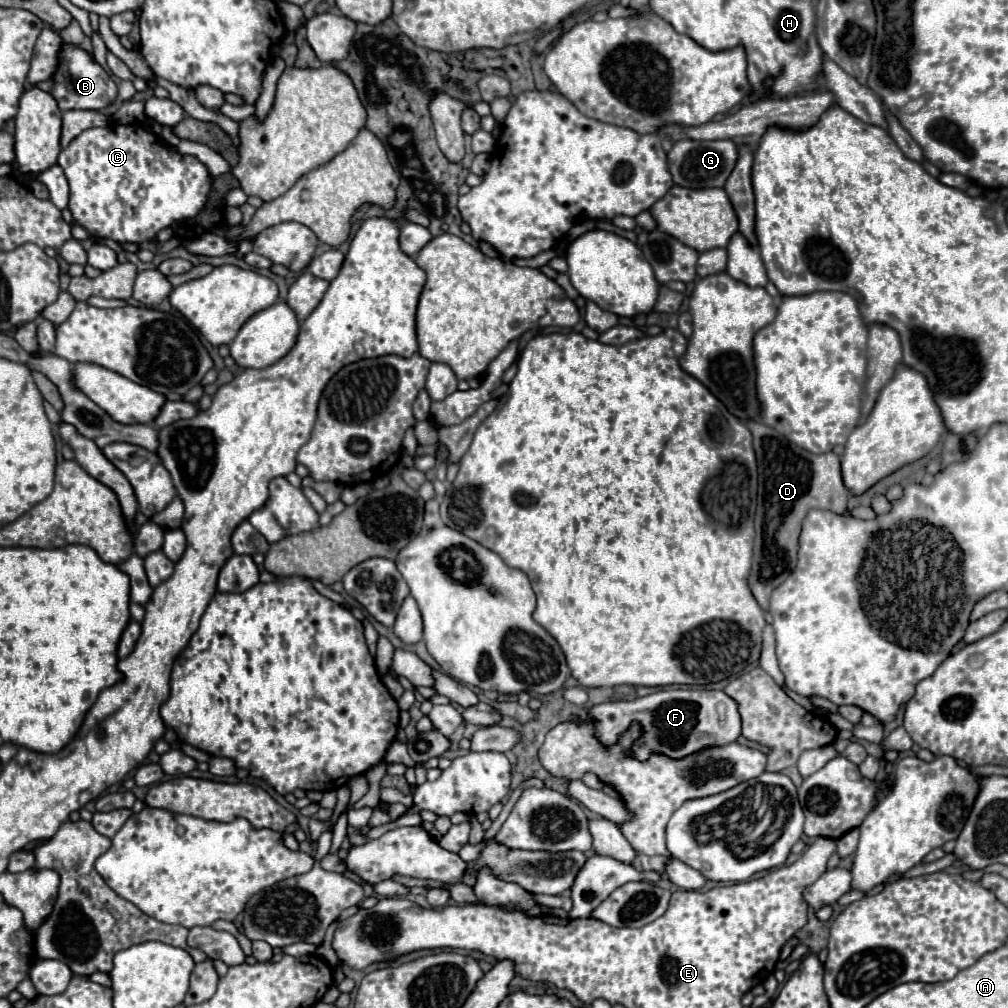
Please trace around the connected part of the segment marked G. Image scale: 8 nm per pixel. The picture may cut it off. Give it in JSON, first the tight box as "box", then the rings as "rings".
{"box":[668,140,740,190],"rings":[[[676,140],[668,152],[668,170],[676,186],[702,190],[702,188],[722,188],[738,162],[740,146],[732,140]]]}

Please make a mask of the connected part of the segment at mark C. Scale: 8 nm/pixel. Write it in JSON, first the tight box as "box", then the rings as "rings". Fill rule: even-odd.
{"box":[58,124,212,242],"rings":[[[112,124],[106,128],[90,128],[82,136],[74,138],[66,150],[62,148],[58,164],[70,182],[70,210],[74,220],[102,238],[112,238],[116,242],[146,242],[156,238],[156,234],[170,226],[172,222],[194,218],[206,204],[212,178],[204,164],[192,156],[180,156],[176,148],[166,146],[158,136],[150,134],[142,124]],[[144,188],[146,196],[140,198],[136,192]]]}

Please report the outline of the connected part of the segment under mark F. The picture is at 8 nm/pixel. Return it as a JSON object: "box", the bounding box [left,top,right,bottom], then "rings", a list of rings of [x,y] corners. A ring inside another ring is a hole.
{"box":[588,690,740,762],"rings":[[[660,690],[654,694],[648,694],[644,698],[634,700],[618,700],[618,702],[604,702],[596,704],[588,710],[588,722],[594,722],[594,738],[604,746],[610,748],[618,742],[618,738],[632,728],[632,724],[640,724],[642,734],[632,742],[632,746],[626,750],[626,756],[632,756],[640,762],[646,762],[652,754],[664,754],[672,760],[686,758],[690,754],[696,754],[700,750],[712,748],[712,746],[726,746],[736,742],[740,736],[740,716],[736,710],[734,700],[730,700],[722,690]]]}

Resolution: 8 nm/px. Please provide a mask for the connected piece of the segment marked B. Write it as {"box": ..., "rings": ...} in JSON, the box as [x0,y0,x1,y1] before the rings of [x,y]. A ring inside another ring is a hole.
{"box":[50,44,118,112],"rings":[[[62,44],[58,54],[58,66],[56,66],[56,72],[52,74],[52,82],[54,86],[50,94],[58,100],[62,112],[64,110],[104,110],[118,96],[118,88],[114,80],[92,58],[92,54],[80,48],[78,44]]]}

